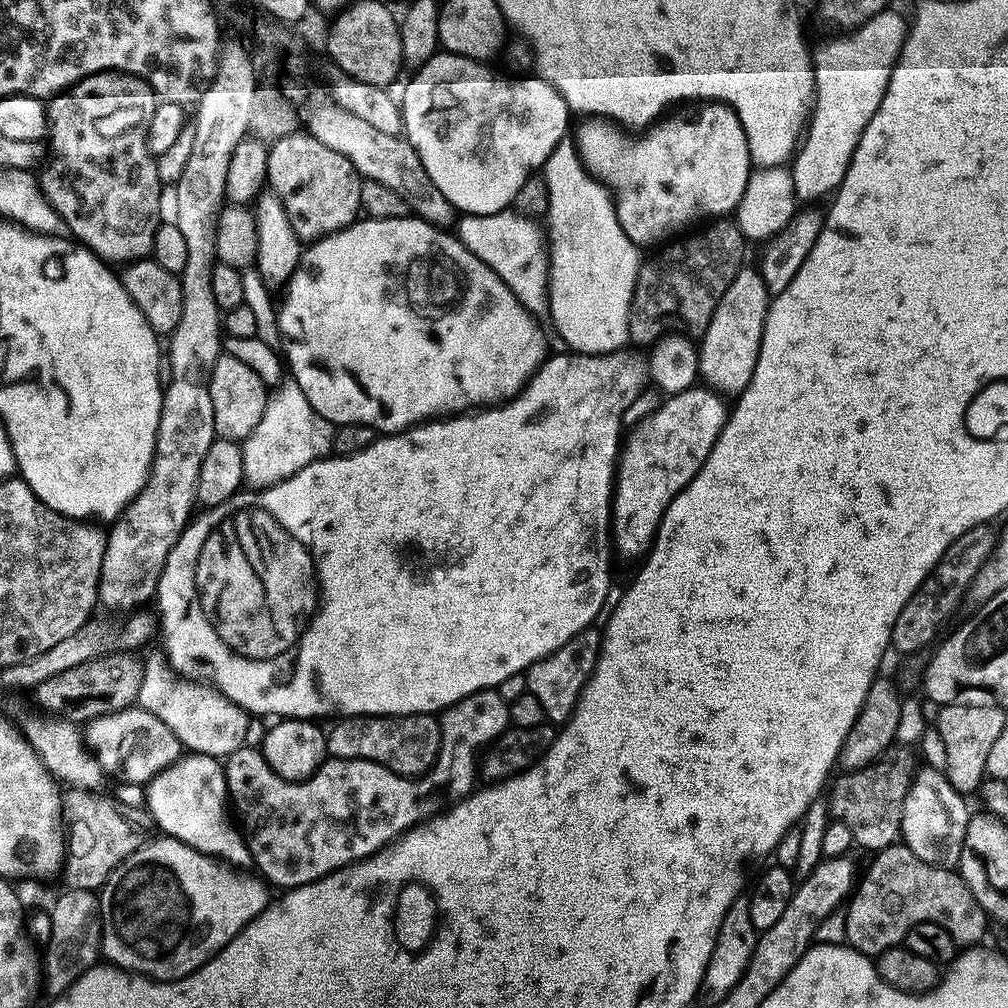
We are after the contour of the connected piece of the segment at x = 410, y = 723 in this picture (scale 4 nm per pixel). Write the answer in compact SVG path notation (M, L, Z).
M432 714L418 716L346 716L327 729L328 756L338 760L373 760L405 778L420 778L440 753L440 725Z

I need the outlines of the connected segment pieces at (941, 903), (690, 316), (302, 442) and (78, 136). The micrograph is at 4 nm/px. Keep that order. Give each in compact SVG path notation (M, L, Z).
M903 842L883 848L871 857L872 865L863 872L847 901L848 913L844 916L844 936L851 947L862 955L875 958L888 948L903 945L908 939L908 931L918 922L934 922L942 926L954 938L958 946L976 946L981 943L984 931L990 925L990 917L974 898L970 886L961 878L959 871L950 868L939 868L930 862L922 862L914 850L910 850Z
M720 218L709 224L712 225L702 229L701 232L693 231L688 234L693 236L685 235L683 238L665 243L657 251L661 251L657 256L652 256L649 260L647 257L641 263L636 275L636 289L632 295L632 315L628 318L628 338L633 345L635 343L651 345L665 335L666 330L679 329L676 328L679 324L684 328L693 328L696 334L702 334L706 330L722 294L726 294L726 286L734 282L734 278L745 263L744 247L746 247L739 226L731 219Z
M285 379L269 395L268 405L262 414L262 422L258 422L254 431L242 441L242 466L245 481L249 485L252 483L251 487L256 490L271 488L273 484L282 482L293 476L298 470L310 466L315 460L325 459L333 451L333 433L332 423L326 418L322 418L322 414L318 414L314 410L314 406L310 406L310 402L306 402L306 394L302 394L302 390L296 385L295 380Z
M111 71L82 78L67 92L51 97L46 104L50 141L52 140L57 156L52 162L52 168L45 167L39 173L40 188L66 222L68 232L85 248L91 248L101 260L112 266L127 266L149 259L156 228L162 222L162 181L156 169L156 160L147 147L124 148L124 135L135 128L143 129L154 118L157 103L156 91L141 76Z

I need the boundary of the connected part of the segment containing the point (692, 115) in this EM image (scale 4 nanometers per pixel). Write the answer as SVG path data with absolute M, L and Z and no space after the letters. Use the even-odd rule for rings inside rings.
M696 102L688 106L685 112L666 116L657 119L651 127L644 130L649 132L642 133L637 140L627 136L623 127L617 126L608 118L585 119L588 121L576 132L575 151L581 164L610 190L620 228L637 246L663 245L691 229L691 224L703 216L720 218L725 214L735 213L750 175L750 157L744 127L738 114L727 104Z

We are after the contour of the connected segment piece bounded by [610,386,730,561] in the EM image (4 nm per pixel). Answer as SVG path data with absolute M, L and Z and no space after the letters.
M693 386L667 399L657 412L633 426L620 449L610 533L617 557L636 561L647 557L670 502L696 477L730 415L724 409L725 401L704 386Z

